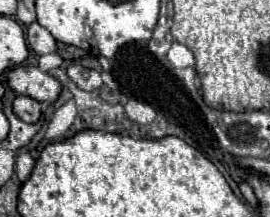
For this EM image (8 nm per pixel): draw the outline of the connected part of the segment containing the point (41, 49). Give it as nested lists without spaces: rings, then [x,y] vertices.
[[[32,23],[28,27],[28,43],[30,47],[38,53],[38,55],[44,55],[44,53],[54,53],[56,51],[56,41],[52,39],[52,35],[38,23]]]

